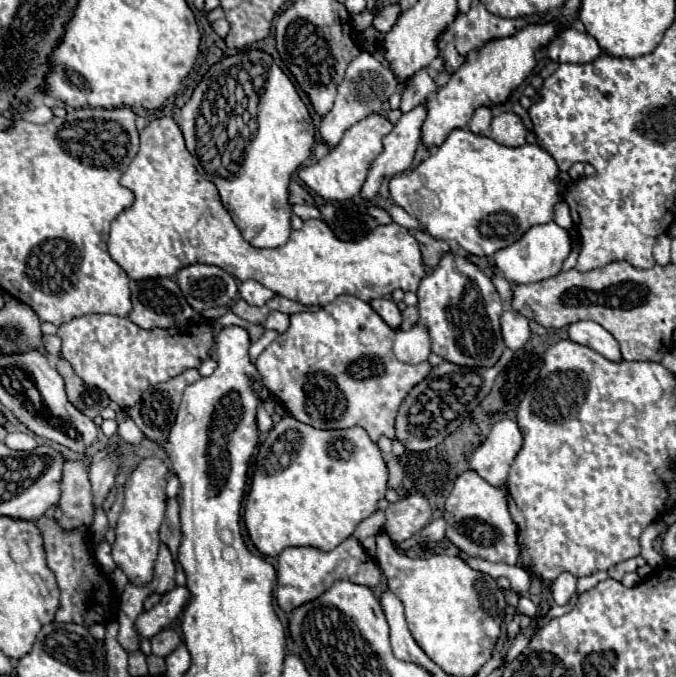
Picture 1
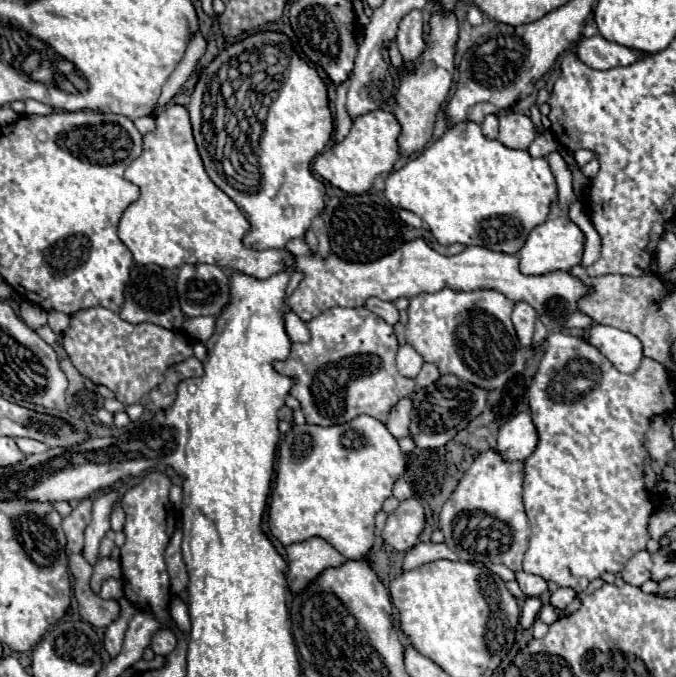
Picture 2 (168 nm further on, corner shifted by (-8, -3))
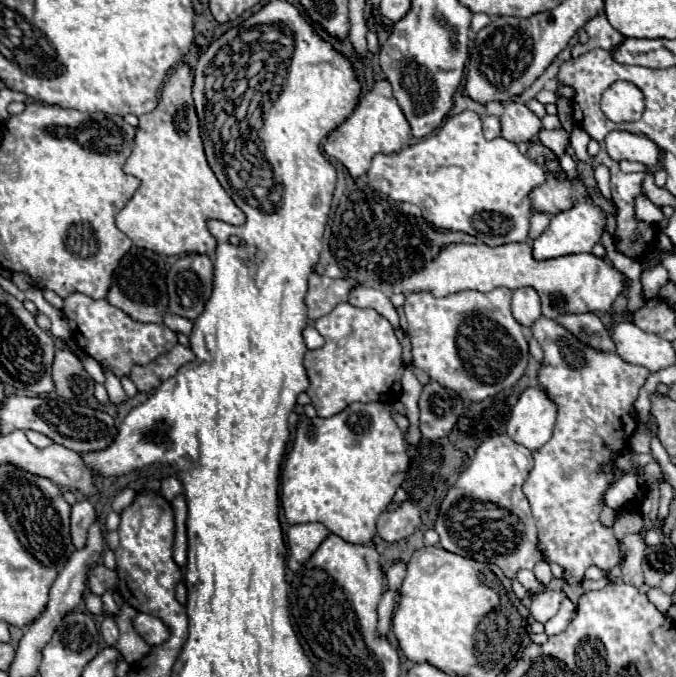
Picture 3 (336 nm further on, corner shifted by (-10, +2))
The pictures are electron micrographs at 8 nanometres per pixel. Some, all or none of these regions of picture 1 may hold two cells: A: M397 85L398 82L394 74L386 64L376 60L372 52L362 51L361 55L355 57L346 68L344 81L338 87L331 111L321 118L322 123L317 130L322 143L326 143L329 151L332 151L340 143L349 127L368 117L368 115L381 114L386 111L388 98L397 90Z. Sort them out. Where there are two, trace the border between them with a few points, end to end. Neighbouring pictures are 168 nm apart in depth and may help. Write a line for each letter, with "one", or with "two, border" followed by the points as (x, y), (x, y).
A: one

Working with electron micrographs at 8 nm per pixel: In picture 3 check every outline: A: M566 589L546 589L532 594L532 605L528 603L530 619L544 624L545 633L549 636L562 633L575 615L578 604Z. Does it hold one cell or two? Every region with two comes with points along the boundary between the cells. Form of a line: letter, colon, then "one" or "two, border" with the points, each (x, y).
A: two, border (569, 596), (559, 605), (556, 612), (543, 623)

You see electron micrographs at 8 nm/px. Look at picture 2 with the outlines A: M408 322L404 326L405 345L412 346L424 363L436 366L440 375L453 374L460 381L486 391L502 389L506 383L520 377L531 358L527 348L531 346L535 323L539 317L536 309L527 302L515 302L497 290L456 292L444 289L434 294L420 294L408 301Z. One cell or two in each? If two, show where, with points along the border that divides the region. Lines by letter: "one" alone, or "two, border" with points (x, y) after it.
A: two, border (514, 303), (510, 319), (519, 342), (526, 348)

